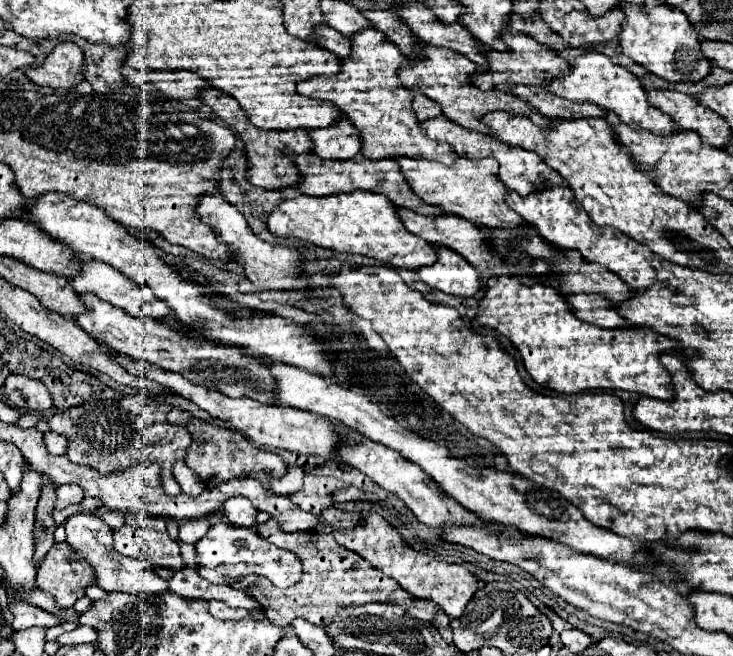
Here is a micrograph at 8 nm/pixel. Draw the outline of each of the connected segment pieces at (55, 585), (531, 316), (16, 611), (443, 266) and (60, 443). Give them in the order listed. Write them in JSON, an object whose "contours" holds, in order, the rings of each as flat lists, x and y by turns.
{"contours":[[[66,542,54,544,38,566,36,586,50,594,60,608,72,608,72,604,84,596,84,588,94,584,94,572,84,562,72,560,72,548]],[[530,276,488,278,486,294,478,304,474,318,480,326,488,326,506,336,522,356,526,372,540,386,556,392,582,392,592,388,628,390,652,398,672,398,670,372,660,366,658,352,670,350,672,340,656,334,652,328,602,330,578,320,562,294]],[[18,602,18,604,10,604,10,610,14,614,14,630,24,630,30,626,56,626,62,624,62,618,56,618,54,614,48,614,46,610,40,610,38,606,26,604,26,602]],[[444,246,436,250,436,256,438,260,432,266,418,268,418,276,424,284,454,296,474,296,478,292,478,270,472,264]],[[46,432,44,442,46,442,46,448,50,450,50,454,64,454,66,446,68,446,66,436,62,436,58,432]]]}

